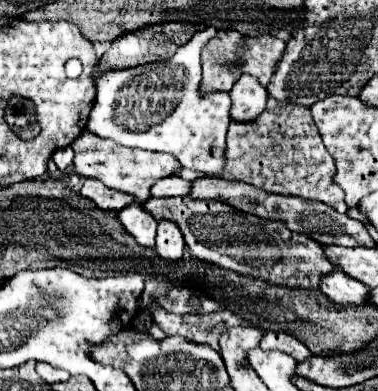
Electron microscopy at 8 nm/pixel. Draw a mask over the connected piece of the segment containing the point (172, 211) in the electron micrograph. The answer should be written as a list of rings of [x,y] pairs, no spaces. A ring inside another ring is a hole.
[[[188,196],[180,198],[150,198],[144,204],[144,210],[152,214],[158,222],[172,220],[184,234],[186,250],[210,264],[220,268],[240,272],[244,276],[256,276],[268,284],[284,284],[288,288],[320,290],[320,278],[336,270],[336,266],[324,256],[324,244],[288,230],[282,222],[272,222],[258,218],[254,214],[244,214],[234,210],[224,202],[214,200],[192,200]],[[254,258],[258,262],[244,262]],[[272,260],[274,268],[268,268],[264,262]]]

